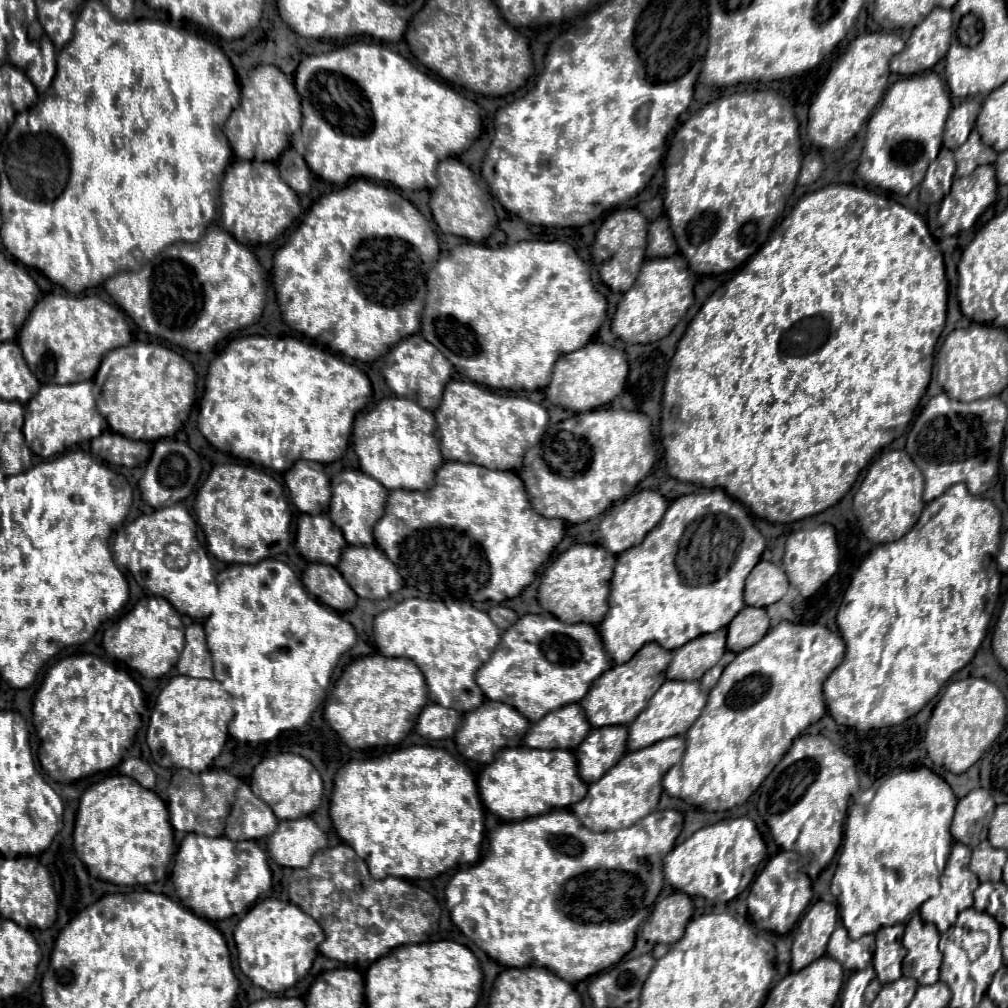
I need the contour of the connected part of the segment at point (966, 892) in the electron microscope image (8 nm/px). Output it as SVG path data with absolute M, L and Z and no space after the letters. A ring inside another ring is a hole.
M961 843L953 845L953 851L947 859L947 867L941 875L941 891L937 897L931 897L929 901L925 901L919 909L919 915L923 915L923 919L927 919L929 923L935 923L939 927L939 933L945 933L957 919L957 915L963 909L969 909L973 905L973 891L979 885L977 875L969 869L969 859L971 859L971 847L963 847Z

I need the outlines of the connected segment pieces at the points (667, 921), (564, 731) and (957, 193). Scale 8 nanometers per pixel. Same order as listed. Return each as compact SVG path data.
M673 893L655 903L651 917L643 925L643 939L649 943L671 945L683 937L685 925L691 919L693 901L689 895Z
M573 703L547 713L541 721L531 725L523 743L533 749L567 749L575 751L579 743L589 735L591 725L583 709Z
M981 165L969 177L955 179L951 193L941 203L938 222L945 235L969 229L975 219L995 201L995 167Z

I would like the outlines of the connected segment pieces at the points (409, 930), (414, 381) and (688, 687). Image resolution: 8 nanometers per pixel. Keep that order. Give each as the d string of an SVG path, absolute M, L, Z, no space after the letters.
M345 843L319 851L309 867L293 871L289 901L299 905L323 927L325 941L319 945L319 951L325 957L337 959L341 963L375 961L399 945L425 943L429 941L431 933L437 929L439 923L439 905L433 895L399 877L387 877L383 881L373 879L363 859L359 859L359 855L355 855L355 851Z
M419 333L411 335L407 339L401 339L385 357L385 381L389 385L389 389L405 399L411 399L415 403L419 403L421 407L433 411L439 407L441 403L441 395L443 395L443 387L447 385L447 381L451 379L451 371L453 365L449 363L449 359L431 343L427 343Z
M666 680L659 687L659 691L651 697L649 707L639 713L633 725L629 725L629 739L627 739L629 751L649 747L655 741L661 741L673 735L685 735L689 727L695 723L695 719L701 715L705 703L707 703L707 693L701 691L699 681Z

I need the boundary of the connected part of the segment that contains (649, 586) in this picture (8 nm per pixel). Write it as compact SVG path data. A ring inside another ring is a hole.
M720 488L683 495L671 502L661 523L643 539L641 545L623 551L621 559L617 557L615 575L611 579L609 611L599 625L593 625L599 630L607 655L615 663L627 663L645 643L651 641L671 651L679 649L699 635L715 633L727 627L731 619L745 607L745 579L753 569L745 567L747 561L735 559L735 567L731 567L727 579L721 579L723 575L719 573L719 579L705 587L683 585L675 567L677 543L691 521L721 511L734 520L735 509L743 509L742 504Z

